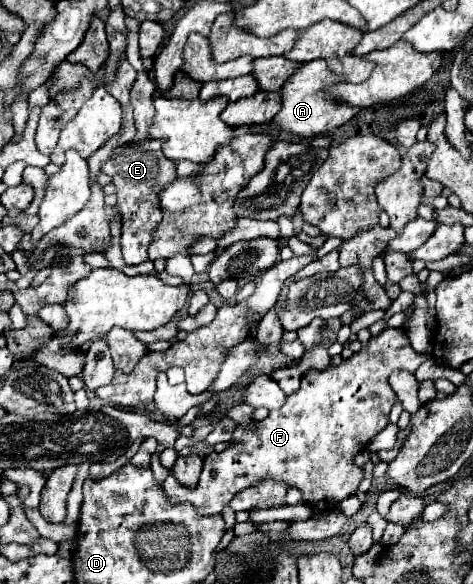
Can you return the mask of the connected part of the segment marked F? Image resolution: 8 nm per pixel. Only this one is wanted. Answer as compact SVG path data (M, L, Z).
M384 329L378 337L372 337L362 351L354 353L350 359L340 365L328 365L322 371L310 369L302 375L300 389L286 397L286 403L280 409L268 413L266 419L256 421L250 427L236 425L232 445L222 453L210 453L204 459L204 469L196 487L182 487L171 473L168 474L163 487L169 497L190 501L198 507L200 513L220 513L222 507L242 489L256 485L258 481L270 477L288 483L290 487L298 487L302 491L302 499L306 505L318 511L334 509L342 499L354 495L358 491L360 481L364 479L364 471L354 465L356 453L364 451L370 439L388 425L388 413L396 403L396 393L388 383L388 375L392 371L407 370L415 372L429 355L420 355L410 347L410 341L404 329Z

